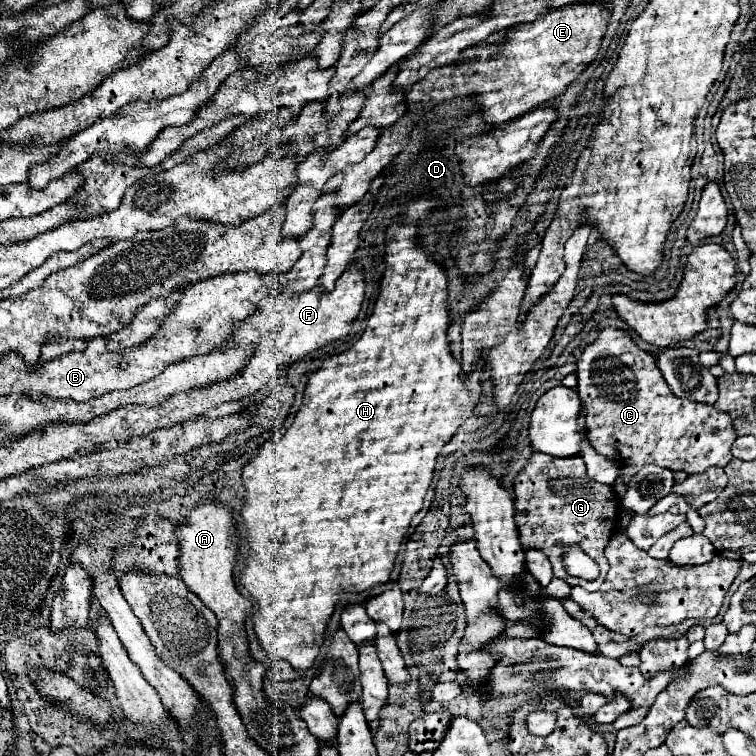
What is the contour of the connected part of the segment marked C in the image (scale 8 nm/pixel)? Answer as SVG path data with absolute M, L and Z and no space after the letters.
M605 327L599 333L597 341L583 351L577 363L577 379L577 393L585 405L587 439L597 453L617 463L619 467L641 469L643 465L653 463L671 471L685 471L689 475L695 475L703 473L709 467L725 467L733 459L731 445L737 439L737 433L731 417L711 405L699 405L695 401L675 397L669 385L663 381L655 357L639 349L625 331Z

